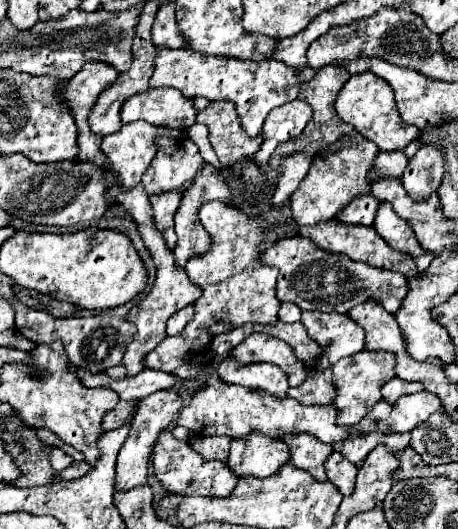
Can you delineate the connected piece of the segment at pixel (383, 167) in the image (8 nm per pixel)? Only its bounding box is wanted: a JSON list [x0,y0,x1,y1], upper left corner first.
[372,151,408,177]

